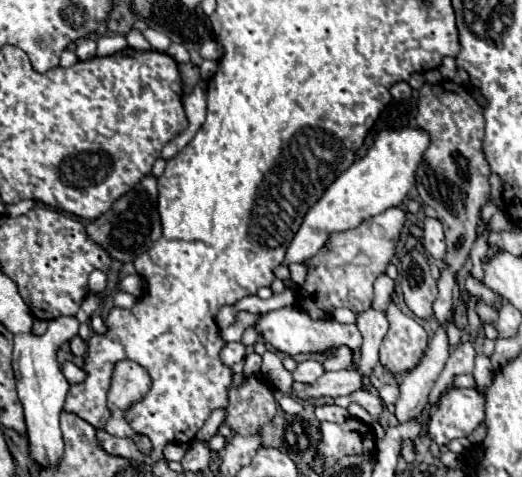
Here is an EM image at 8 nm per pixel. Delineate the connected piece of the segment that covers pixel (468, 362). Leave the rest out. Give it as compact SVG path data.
M461 342L461 344L451 352L451 356L449 356L449 360L447 360L447 364L445 364L445 370L441 372L437 384L433 386L433 390L431 390L431 394L429 394L429 406L437 404L439 396L441 396L443 390L449 386L449 382L451 382L451 378L453 378L455 374L465 372L465 368L461 368L461 366L467 366L467 372L469 372L469 374L473 372L473 358L475 358L475 350L473 350L471 342Z

